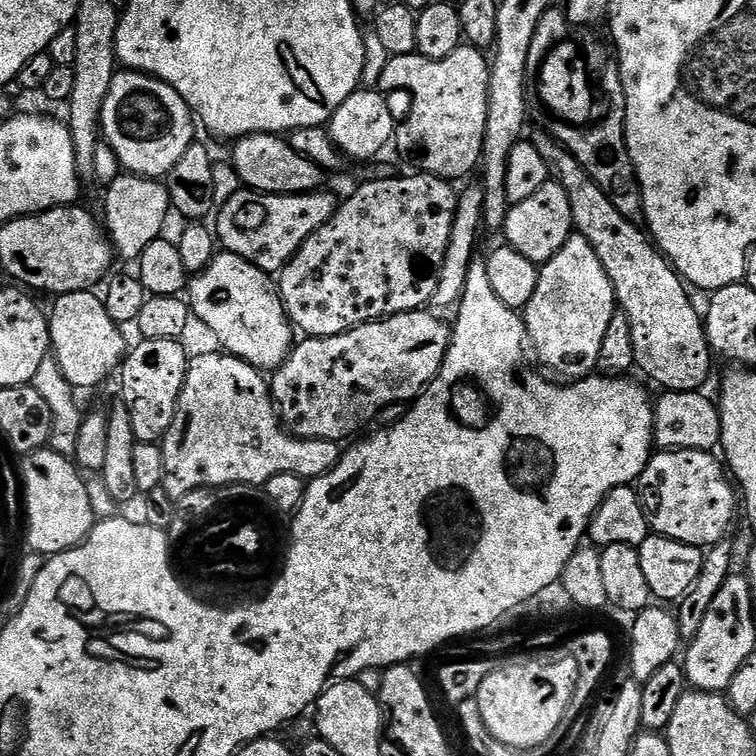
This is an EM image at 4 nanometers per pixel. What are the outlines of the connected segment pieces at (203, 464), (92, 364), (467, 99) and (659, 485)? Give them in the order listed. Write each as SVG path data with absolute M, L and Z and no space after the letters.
M223 350L215 351L204 352L201 356L193 355L189 359L188 369L186 370L186 382L182 386L182 394L178 398L174 422L170 422L170 430L164 435L162 441L164 450L164 483L162 487L166 490L166 494L170 494L170 498L174 498L179 502L183 496L190 494L190 490L198 490L199 488L227 488L229 484L238 484L241 486L256 484L256 486L262 486L270 478L274 478L274 474L286 474L287 472L293 472L305 478L315 478L329 472L340 461L342 448L337 441L301 440L293 436L281 424L280 413L276 411L276 401L272 398L272 390L265 373L261 372L259 368L255 368L252 364L247 364L244 360L239 360L237 356L230 356Z
M95 291L68 292L65 296L56 296L54 302L56 305L53 306L52 312L50 308L48 316L48 333L52 339L51 355L56 357L66 382L70 382L73 389L98 387L111 372L113 375L124 362L126 347L124 348L124 336L120 333L123 332L121 325L116 324L114 318L110 318L110 314L106 314L104 301Z
M461 46L441 60L427 60L425 56L393 56L385 59L380 72L379 87L385 93L409 92L412 95L412 109L405 120L399 121L394 137L395 147L400 147L404 156L413 156L421 164L423 171L430 176L441 176L443 180L456 182L459 176L468 176L477 171L483 154L486 134L489 61L479 48Z
M660 450L648 461L638 481L638 491L648 515L648 527L655 535L668 536L701 550L727 537L724 535L736 512L738 516L738 496L725 465L714 457L712 452L698 450Z

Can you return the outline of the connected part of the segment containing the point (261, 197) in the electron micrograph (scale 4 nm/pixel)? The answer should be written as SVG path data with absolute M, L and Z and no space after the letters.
M241 190L215 213L214 235L225 252L238 254L246 262L269 274L278 274L290 258L336 212L338 200L328 190L317 190L293 196L271 196L265 192Z

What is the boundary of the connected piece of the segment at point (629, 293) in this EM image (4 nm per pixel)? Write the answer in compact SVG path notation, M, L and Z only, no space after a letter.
M536 130L530 136L530 143L546 161L549 177L555 178L562 190L566 190L575 231L594 246L594 254L598 254L598 262L602 262L614 286L619 311L624 312L630 322L635 367L641 368L654 383L661 384L661 389L670 392L703 389L712 372L714 357L704 333L701 313L696 313L680 273L668 263L664 253L639 223L614 210L610 198L602 194L590 174L586 174L584 167L553 136Z

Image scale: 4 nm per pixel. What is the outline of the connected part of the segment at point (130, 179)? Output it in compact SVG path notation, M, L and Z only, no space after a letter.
M121 174L113 184L107 185L105 192L108 193L104 196L103 223L115 255L119 259L121 256L124 260L139 261L142 250L165 235L164 223L168 220L168 212L170 216L173 211L167 183L150 176Z

